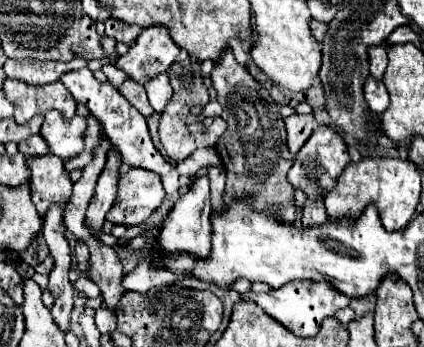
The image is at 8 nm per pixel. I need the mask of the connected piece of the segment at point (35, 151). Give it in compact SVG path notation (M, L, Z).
M29 136L27 140L19 142L19 152L23 156L45 156L47 154L47 144L43 144L41 136Z

